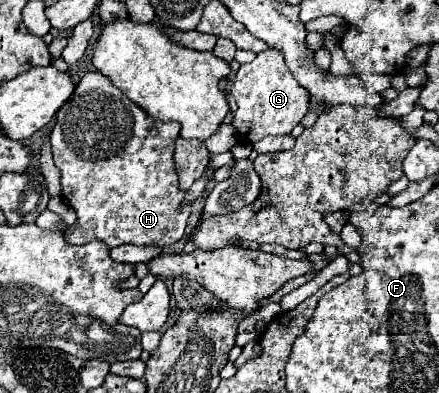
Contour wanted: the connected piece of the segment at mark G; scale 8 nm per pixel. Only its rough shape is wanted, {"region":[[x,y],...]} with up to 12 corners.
{"region":[[276,48],[236,72],[232,126],[248,142],[290,134],[310,106]]}

